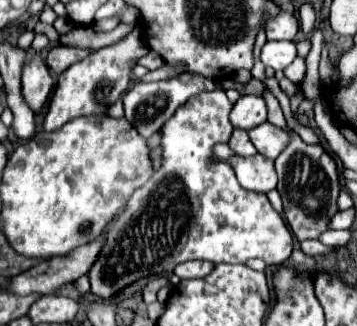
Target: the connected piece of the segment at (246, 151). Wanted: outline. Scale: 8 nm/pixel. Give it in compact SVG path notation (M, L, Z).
M234 129L232 141L230 141L228 145L230 145L230 149L232 149L236 155L240 155L240 157L250 157L250 155L256 155L256 153L258 153L256 147L252 145L252 141L248 139L246 131L242 131L242 129Z

